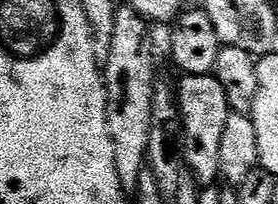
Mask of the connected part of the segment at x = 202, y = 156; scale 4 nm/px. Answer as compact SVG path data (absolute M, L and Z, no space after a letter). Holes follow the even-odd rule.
M185 74L179 79L179 123L182 127L182 161L201 187L213 185L221 177L218 155L222 131L229 116L226 91L212 74ZM184 146L184 150L183 150Z

